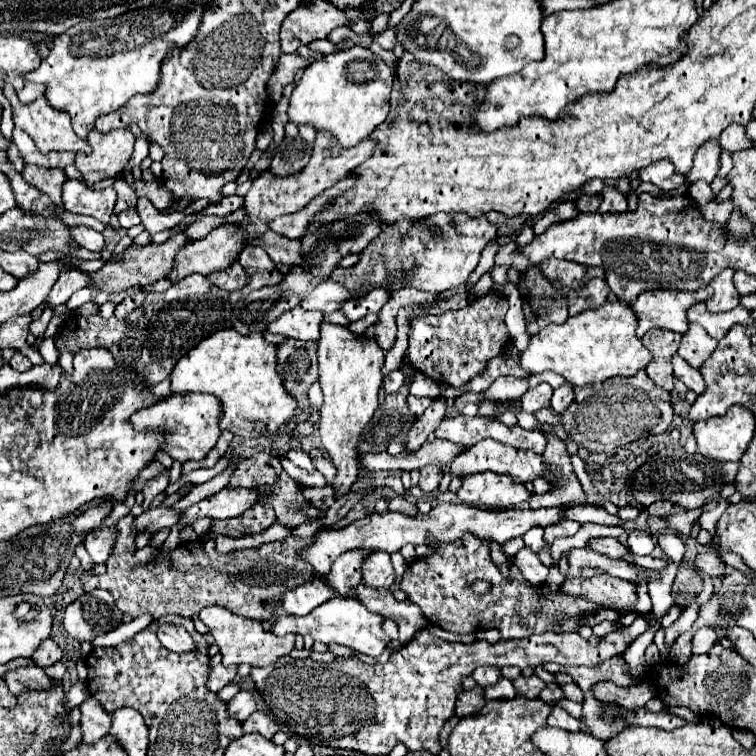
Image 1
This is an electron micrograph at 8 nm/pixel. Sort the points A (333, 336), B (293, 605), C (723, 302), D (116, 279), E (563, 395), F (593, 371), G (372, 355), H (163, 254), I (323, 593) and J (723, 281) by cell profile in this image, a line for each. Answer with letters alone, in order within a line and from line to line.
A G
B I
C J
D H
E
F

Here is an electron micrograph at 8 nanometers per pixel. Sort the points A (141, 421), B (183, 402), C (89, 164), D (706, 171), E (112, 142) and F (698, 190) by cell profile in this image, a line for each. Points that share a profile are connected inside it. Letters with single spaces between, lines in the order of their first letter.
A B
C E
D
F

